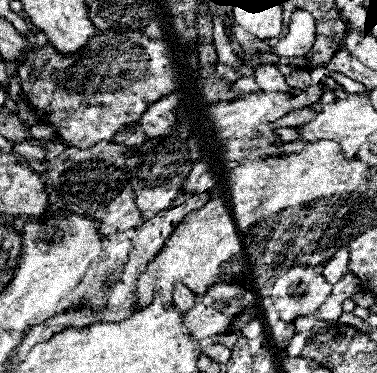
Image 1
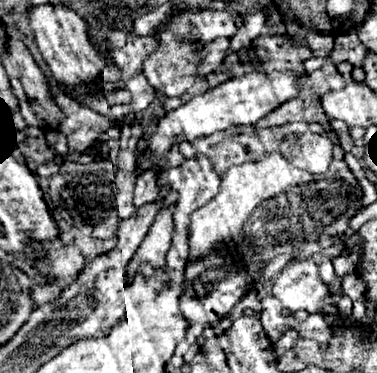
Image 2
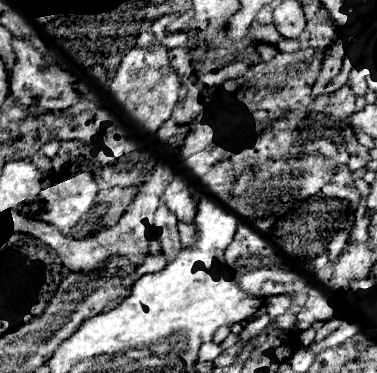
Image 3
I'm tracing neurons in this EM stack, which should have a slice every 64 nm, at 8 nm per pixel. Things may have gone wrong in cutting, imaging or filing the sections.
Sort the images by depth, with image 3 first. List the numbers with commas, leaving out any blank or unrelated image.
3, 2, 1

